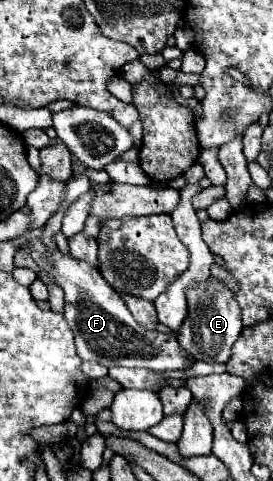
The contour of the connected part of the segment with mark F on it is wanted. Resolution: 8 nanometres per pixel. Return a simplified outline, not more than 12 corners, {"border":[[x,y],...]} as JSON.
{"border":[[65,256],[35,262],[65,290],[81,360],[187,370],[173,332],[147,330],[99,270]]}

